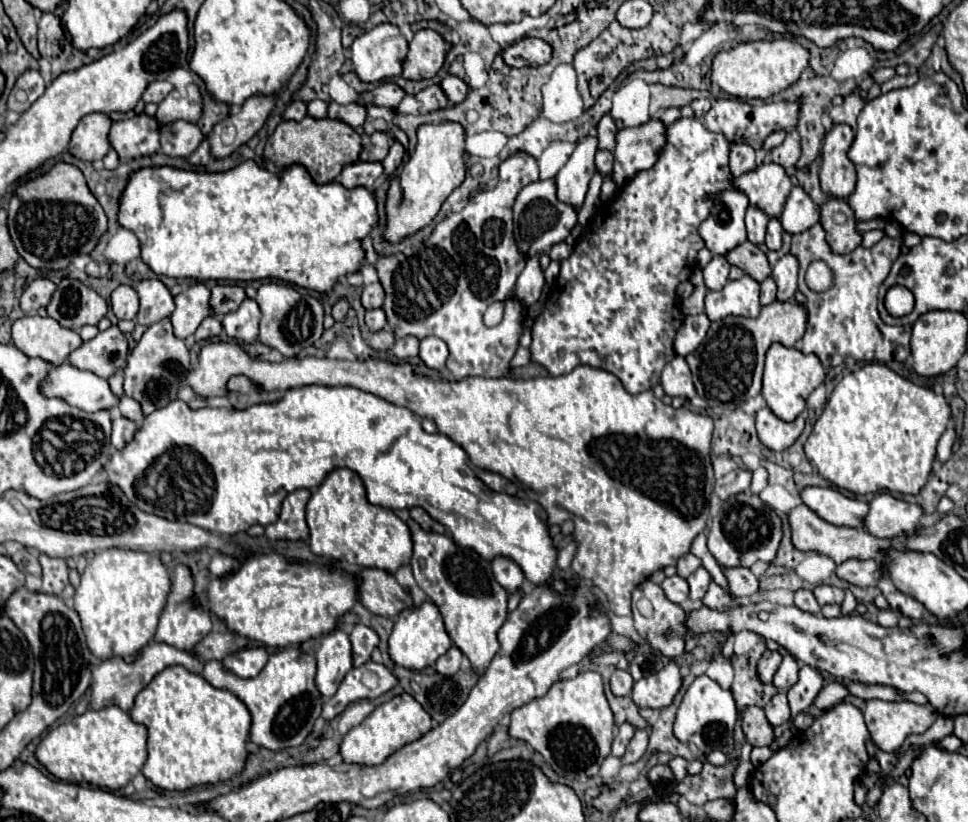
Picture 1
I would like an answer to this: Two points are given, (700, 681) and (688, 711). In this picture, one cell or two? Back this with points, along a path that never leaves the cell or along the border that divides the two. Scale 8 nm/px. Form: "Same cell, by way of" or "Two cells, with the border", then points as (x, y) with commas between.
Same cell, by way of (695, 694)

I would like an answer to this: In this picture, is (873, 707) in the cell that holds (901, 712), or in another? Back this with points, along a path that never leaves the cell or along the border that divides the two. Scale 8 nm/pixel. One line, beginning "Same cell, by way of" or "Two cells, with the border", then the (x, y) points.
Same cell, by way of (887, 708)

